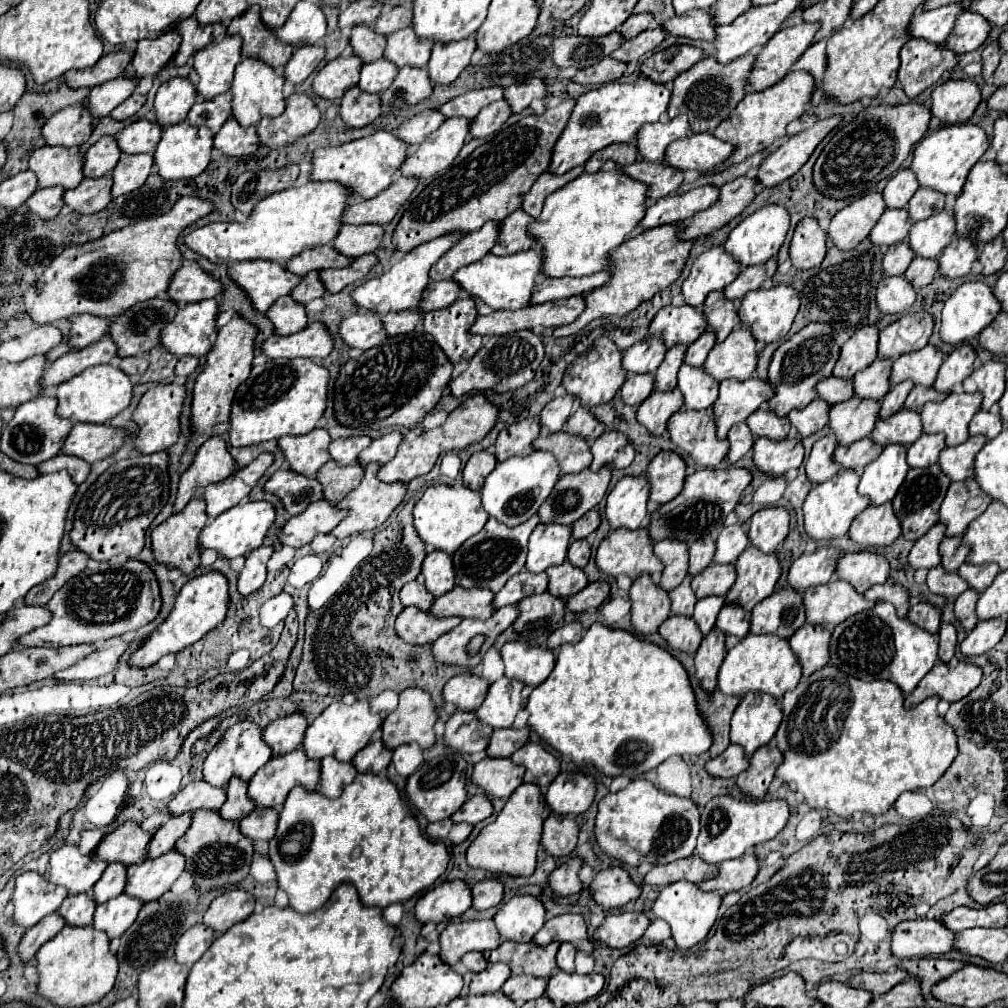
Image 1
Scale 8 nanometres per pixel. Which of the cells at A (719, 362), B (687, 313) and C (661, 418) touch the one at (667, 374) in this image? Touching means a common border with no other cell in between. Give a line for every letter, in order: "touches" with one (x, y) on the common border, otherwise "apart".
A: apart
B: touches (677, 344)
C: touches (664, 391)

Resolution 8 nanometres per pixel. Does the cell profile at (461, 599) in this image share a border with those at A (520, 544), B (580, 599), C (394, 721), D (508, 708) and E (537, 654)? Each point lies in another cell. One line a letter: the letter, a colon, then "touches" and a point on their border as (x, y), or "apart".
A: touches (475, 587)
B: apart
C: apart
D: apart
E: apart

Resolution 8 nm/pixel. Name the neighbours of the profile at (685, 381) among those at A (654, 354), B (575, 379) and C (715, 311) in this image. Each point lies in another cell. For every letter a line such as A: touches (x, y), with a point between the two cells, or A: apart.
A: apart
B: apart
C: apart

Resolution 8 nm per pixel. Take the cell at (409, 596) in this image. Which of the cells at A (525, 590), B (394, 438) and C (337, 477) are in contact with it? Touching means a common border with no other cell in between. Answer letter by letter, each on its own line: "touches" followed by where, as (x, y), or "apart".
A: apart
B: apart
C: apart

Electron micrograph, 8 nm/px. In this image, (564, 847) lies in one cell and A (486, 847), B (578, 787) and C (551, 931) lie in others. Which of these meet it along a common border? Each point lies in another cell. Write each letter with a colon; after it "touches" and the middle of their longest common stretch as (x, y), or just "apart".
A: touches (541, 834)
B: touches (562, 815)
C: apart

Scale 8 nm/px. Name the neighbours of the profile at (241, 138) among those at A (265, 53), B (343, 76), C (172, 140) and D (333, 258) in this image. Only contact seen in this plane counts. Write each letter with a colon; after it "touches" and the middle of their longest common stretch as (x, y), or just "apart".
A: apart
B: apart
C: touches (212, 142)
D: apart

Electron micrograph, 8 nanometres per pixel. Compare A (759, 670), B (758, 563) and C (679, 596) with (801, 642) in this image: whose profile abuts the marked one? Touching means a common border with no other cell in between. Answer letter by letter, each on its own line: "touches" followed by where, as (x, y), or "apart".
A: touches (796, 656)
B: apart
C: apart

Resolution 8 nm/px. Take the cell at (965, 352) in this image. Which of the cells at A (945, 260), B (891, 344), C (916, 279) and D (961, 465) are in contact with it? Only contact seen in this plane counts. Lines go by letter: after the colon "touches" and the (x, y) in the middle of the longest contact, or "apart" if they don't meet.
A: apart
B: apart
C: apart
D: apart

